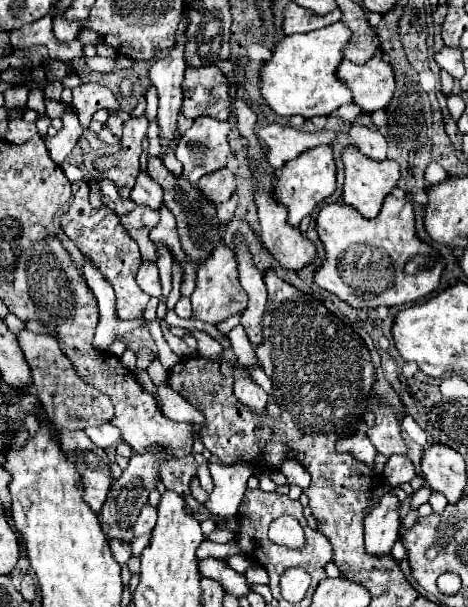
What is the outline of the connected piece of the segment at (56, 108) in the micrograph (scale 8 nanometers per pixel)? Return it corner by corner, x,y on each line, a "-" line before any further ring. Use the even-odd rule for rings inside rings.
45,97
45,107
46,107
46,114
51,118
61,117
64,114
64,111
68,109
72,109
72,107
66,107
60,102
51,101
47,97

